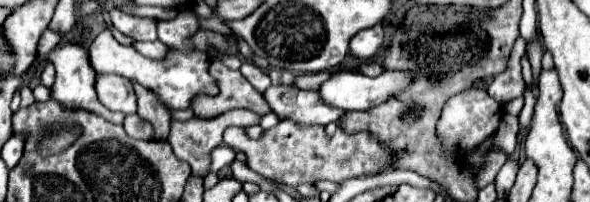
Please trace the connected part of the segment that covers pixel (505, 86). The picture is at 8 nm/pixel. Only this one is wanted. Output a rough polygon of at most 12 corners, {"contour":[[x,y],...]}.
{"contour":[[522,37],[516,41],[508,69],[496,75],[488,93],[506,105],[526,89],[520,59],[526,55]]}

